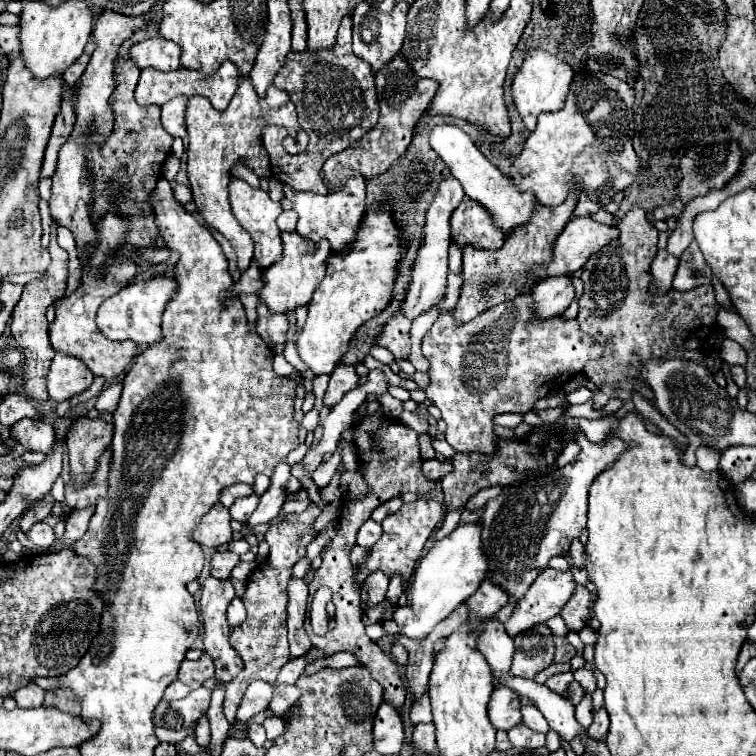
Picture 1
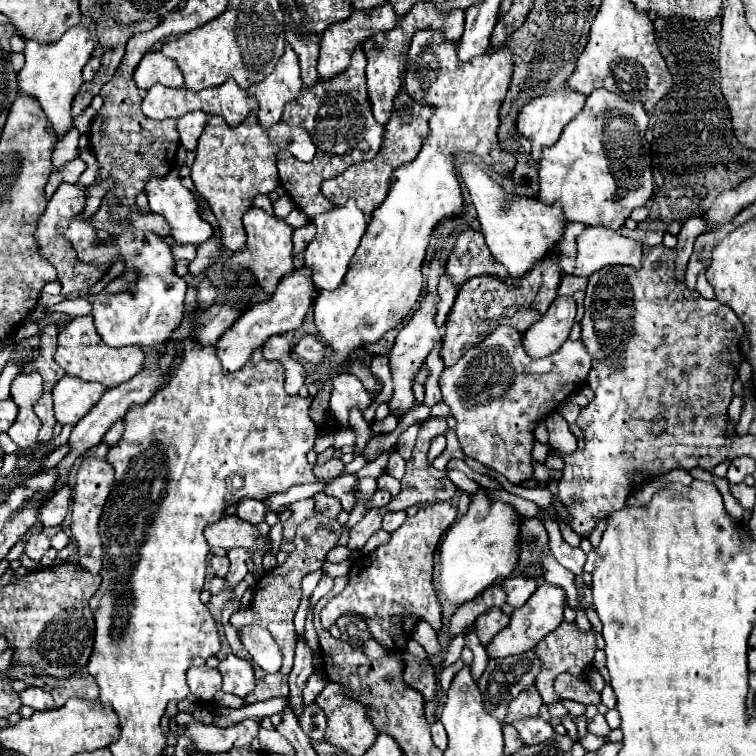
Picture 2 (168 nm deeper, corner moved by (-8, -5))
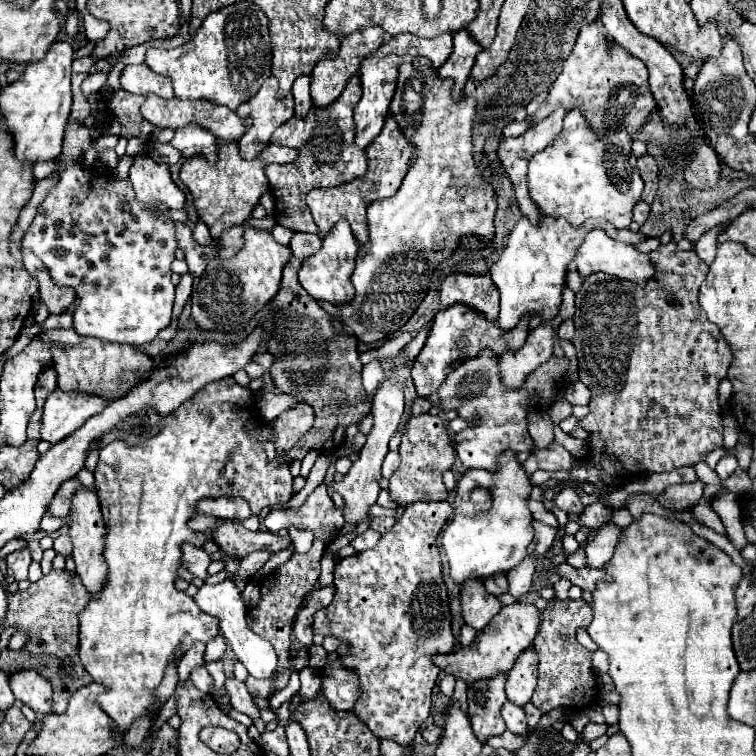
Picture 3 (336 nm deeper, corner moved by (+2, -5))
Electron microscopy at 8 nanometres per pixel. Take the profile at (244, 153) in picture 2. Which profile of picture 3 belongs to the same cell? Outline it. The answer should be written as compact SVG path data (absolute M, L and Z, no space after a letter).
M220 140L216 162L210 162L198 154L198 156L194 156L182 164L180 180L190 190L192 198L194 198L194 206L198 210L198 216L208 224L214 240L218 240L224 230L242 224L250 216L250 212L258 204L260 196L268 190L268 178L264 174L264 168L272 162L278 162L280 156L292 158L292 150L286 146L268 144L262 154L258 156L258 158L268 158L268 160L258 160L258 158L256 160L244 160L238 154L236 142L234 144L222 144L222 140Z

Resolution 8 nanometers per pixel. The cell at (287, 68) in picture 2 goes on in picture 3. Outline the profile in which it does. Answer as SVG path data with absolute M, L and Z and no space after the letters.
M270 76L264 80L256 96L252 96L246 104L240 104L236 114L242 118L252 118L250 128L238 140L238 146L242 158L254 160L270 142L272 132L294 116L294 98L292 94L278 98L278 82L274 80L274 76Z

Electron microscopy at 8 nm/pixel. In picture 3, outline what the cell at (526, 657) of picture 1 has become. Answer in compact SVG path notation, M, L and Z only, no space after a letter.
M498 674L490 680L478 680L468 686L468 716L474 734L486 742L490 736L502 734L506 730L500 716L500 708L506 702L506 674Z

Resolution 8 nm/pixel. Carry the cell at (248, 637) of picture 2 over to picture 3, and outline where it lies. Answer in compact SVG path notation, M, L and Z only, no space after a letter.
M224 580L215 585L204 584L198 594L194 596L194 602L200 606L202 612L212 614L220 622L220 634L226 638L230 648L234 650L236 658L248 668L248 672L254 678L270 678L276 670L276 652L268 640L262 640L256 632L252 632L246 624L246 604L236 589L234 580Z

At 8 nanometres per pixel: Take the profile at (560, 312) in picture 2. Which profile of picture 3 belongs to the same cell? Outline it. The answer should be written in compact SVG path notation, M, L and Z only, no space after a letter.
M544 320L540 326L530 330L526 344L518 352L502 352L500 374L506 388L520 388L530 372L546 362L554 352L554 320Z

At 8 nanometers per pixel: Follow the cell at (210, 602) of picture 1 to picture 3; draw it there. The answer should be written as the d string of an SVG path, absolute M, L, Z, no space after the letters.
M226 678L226 690L228 690L228 696L230 696L230 704L238 710L238 712L244 712L248 714L250 718L258 718L260 716L260 710L256 708L254 700L250 698L244 682L236 680L236 678Z

